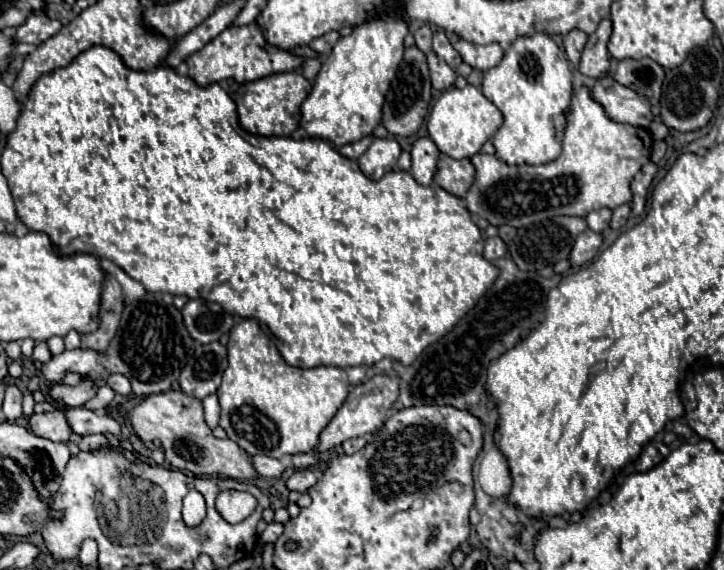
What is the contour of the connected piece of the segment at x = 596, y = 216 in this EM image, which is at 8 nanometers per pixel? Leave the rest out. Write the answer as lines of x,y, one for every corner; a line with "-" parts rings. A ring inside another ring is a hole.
599,209
599,211
591,211
587,217
587,225
591,231
601,233
605,227
609,227
611,221
611,211
609,209

